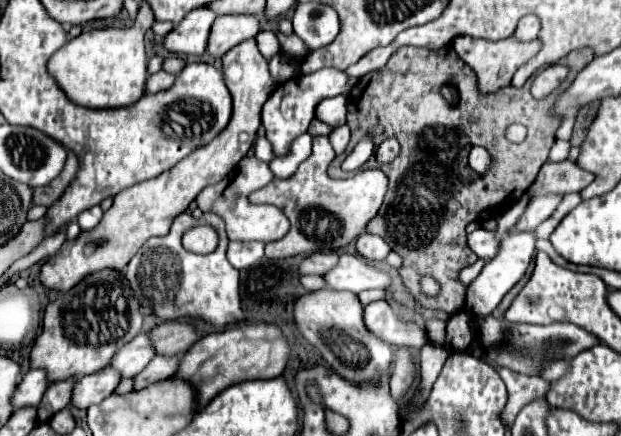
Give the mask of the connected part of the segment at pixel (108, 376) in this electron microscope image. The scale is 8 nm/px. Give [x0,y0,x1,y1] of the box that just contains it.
[72,367,122,409]

